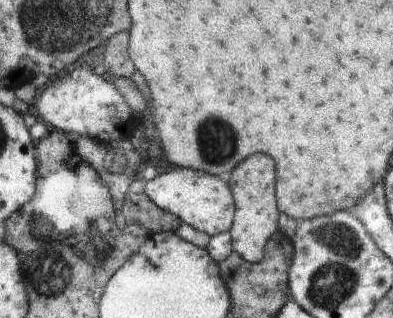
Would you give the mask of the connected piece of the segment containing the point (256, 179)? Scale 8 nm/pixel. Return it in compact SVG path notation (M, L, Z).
M255 154L239 164L235 172L231 172L227 184L233 189L234 204L237 212L234 224L230 228L232 248L248 263L258 263L263 260L267 240L277 230L277 206L275 206L275 164L267 154Z

